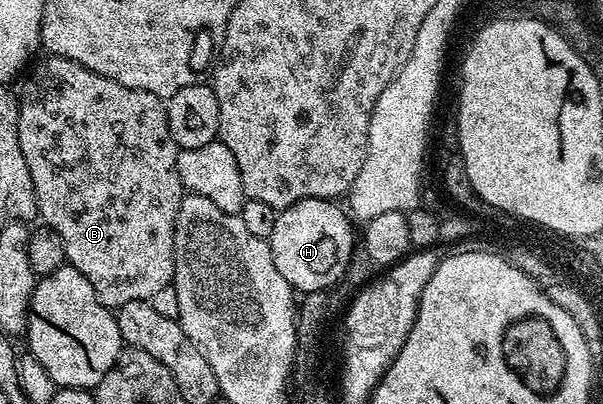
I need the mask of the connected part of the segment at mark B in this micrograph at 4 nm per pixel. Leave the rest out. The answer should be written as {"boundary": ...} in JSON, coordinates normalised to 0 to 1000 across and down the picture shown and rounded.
{"boundary":[[[83,136],[76,141],[71,156],[58,153],[53,173],[48,178],[50,198],[36,215],[36,235],[28,238],[30,250],[30,347],[33,349],[33,369],[40,379],[40,399],[46,399],[46,428],[53,428],[53,458],[60,468],[60,498],[63,500],[63,532],[68,550],[75,559],[83,562],[93,577],[100,577],[100,597],[106,597],[106,626],[109,629],[109,649],[114,658],[124,661],[133,676],[139,676],[139,686],[146,686],[146,705],[153,705],[153,715],[159,715],[159,735],[166,735],[166,745],[174,760],[194,765],[212,755],[212,745],[247,745],[252,735],[259,735],[259,725],[265,725],[265,715],[284,708],[289,696],[289,569],[292,567],[292,527],[299,527],[299,507],[305,465],[299,438],[295,436],[295,376],[299,371],[295,354],[285,339],[285,329],[279,319],[279,290],[275,287],[275,255],[265,240],[259,240],[244,225],[232,220],[212,220],[212,210],[199,210],[192,200],[186,200],[179,191],[166,191],[166,181],[153,181],[153,171],[139,171],[139,161],[133,161],[126,151],[113,151],[113,141],[100,141],[98,136]]]}

